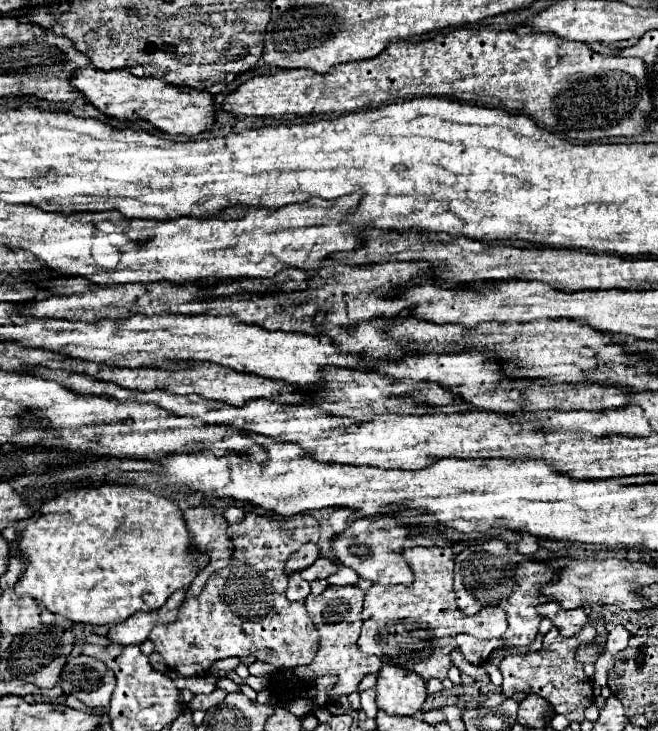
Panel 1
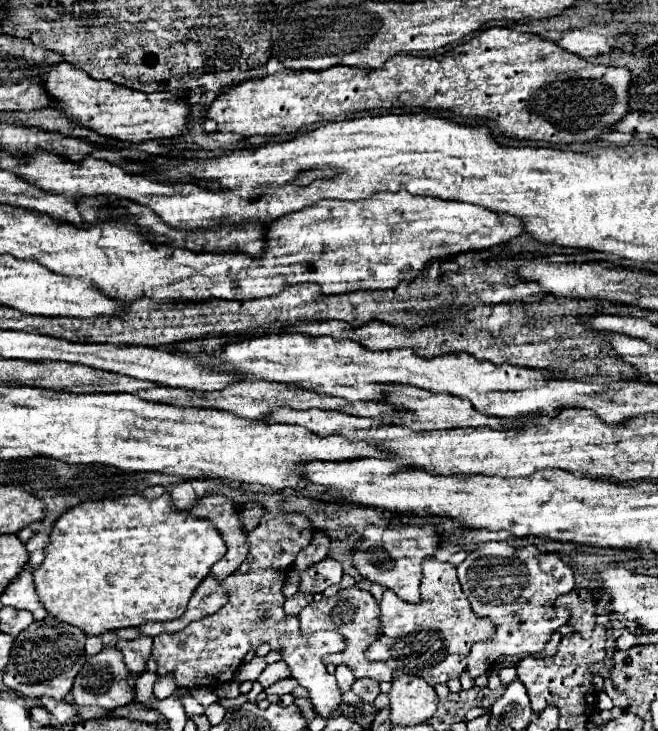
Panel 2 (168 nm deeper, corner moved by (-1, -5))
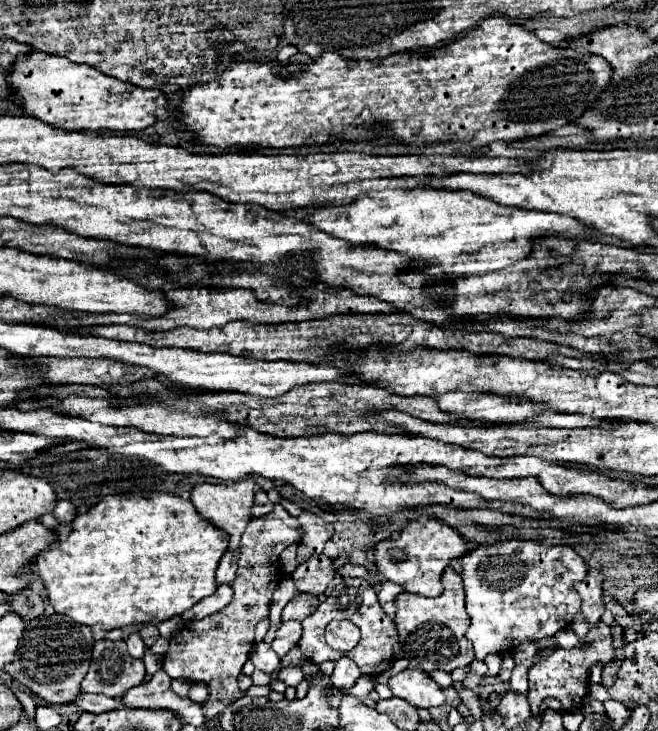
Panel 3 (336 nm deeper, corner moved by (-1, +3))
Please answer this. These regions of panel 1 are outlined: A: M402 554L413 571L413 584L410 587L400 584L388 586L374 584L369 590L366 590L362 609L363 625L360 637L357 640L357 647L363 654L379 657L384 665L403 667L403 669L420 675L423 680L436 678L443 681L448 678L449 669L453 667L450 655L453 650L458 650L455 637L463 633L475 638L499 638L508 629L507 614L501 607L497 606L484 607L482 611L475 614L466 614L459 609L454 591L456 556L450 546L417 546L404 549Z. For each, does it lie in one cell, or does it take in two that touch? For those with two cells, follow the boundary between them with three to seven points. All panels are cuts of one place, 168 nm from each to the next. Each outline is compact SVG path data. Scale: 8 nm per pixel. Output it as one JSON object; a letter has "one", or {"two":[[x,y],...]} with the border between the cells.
{"A":"one"}

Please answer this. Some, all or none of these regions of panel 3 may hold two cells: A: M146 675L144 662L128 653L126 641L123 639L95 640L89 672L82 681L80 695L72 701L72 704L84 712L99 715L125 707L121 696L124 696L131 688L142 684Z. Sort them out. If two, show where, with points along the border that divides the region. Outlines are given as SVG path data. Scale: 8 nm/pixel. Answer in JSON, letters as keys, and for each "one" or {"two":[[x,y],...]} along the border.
{"A":{"two":[[81,693],[92,692],[120,697]]}}

